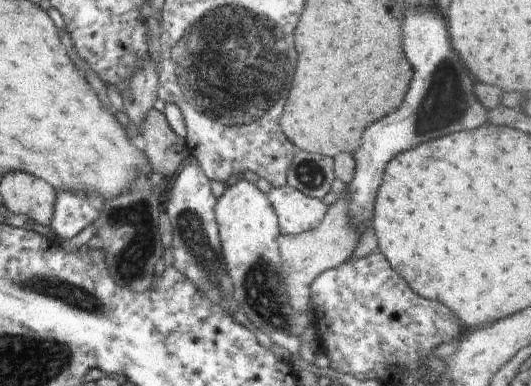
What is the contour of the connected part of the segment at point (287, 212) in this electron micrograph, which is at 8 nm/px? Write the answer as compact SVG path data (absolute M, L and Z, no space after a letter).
M289 184L273 187L266 195L278 214L278 225L283 234L296 235L314 229L328 209L322 199L308 197Z

